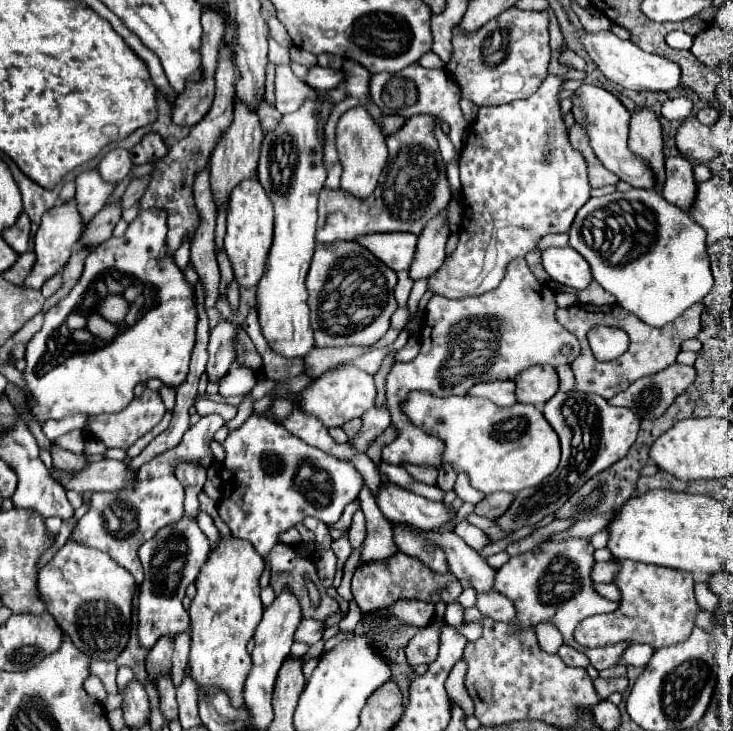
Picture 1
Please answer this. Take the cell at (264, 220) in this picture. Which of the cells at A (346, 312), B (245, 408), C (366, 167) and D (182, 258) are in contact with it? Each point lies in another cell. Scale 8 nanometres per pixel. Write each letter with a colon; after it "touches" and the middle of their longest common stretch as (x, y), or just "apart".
A: apart
B: apart
C: apart
D: apart

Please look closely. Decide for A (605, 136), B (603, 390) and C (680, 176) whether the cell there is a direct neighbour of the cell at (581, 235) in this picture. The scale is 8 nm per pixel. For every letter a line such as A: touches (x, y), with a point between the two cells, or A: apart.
A: touches (642, 188)
B: touches (649, 323)
C: touches (672, 203)

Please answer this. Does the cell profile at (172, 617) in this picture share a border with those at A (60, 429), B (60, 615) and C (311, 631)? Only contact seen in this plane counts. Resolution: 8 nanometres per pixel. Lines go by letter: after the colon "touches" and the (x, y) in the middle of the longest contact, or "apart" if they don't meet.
A: apart
B: touches (134, 601)
C: apart

